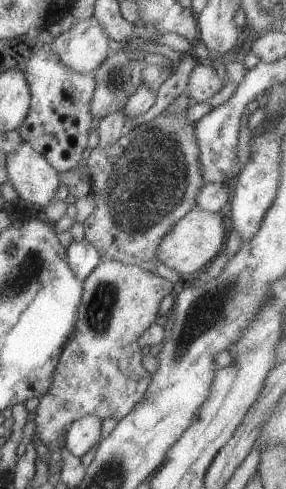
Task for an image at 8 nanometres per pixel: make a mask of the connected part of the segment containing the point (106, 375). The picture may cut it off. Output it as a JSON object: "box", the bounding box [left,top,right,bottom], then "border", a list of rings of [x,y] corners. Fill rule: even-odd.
{"box":[34,260,177,452],"border":[[[106,260],[99,262],[93,270],[82,280],[82,293],[80,303],[78,304],[77,320],[75,328],[71,332],[70,339],[64,344],[63,350],[60,352],[59,360],[54,368],[51,386],[42,397],[38,398],[38,405],[36,406],[36,416],[34,422],[36,424],[35,434],[36,438],[46,446],[48,452],[61,450],[63,446],[63,434],[68,429],[68,426],[77,419],[85,415],[95,415],[100,419],[113,418],[113,420],[121,420],[130,410],[142,399],[143,393],[146,391],[147,385],[150,381],[150,374],[145,371],[141,365],[141,347],[138,345],[138,336],[155,320],[157,316],[157,309],[159,302],[167,294],[173,294],[177,287],[172,285],[168,280],[151,274],[142,268],[135,265],[124,265],[117,261]]]}

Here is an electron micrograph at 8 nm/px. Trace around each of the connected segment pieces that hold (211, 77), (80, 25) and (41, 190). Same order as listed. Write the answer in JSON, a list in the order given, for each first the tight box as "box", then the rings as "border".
[{"box":[185,64,225,102],"border":[[[195,64],[188,76],[185,90],[195,102],[205,102],[225,84],[225,79],[219,79],[214,66]]]},{"box":[46,16,108,75],"border":[[[91,16],[78,19],[68,31],[53,37],[46,47],[63,66],[91,75],[108,55],[107,39],[104,28]]]},{"box":[4,141,59,207],"border":[[[25,141],[4,156],[6,180],[14,186],[17,197],[44,207],[55,194],[59,173]]]}]

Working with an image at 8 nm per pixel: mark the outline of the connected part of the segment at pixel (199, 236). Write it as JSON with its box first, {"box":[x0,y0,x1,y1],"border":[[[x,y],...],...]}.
{"box":[157,207,223,276],"border":[[[193,207],[188,210],[175,224],[171,230],[163,236],[157,247],[157,258],[161,264],[168,269],[174,270],[179,276],[184,274],[193,274],[193,272],[204,270],[210,262],[221,252],[223,244],[223,212],[210,213],[201,210],[199,207]]]}

